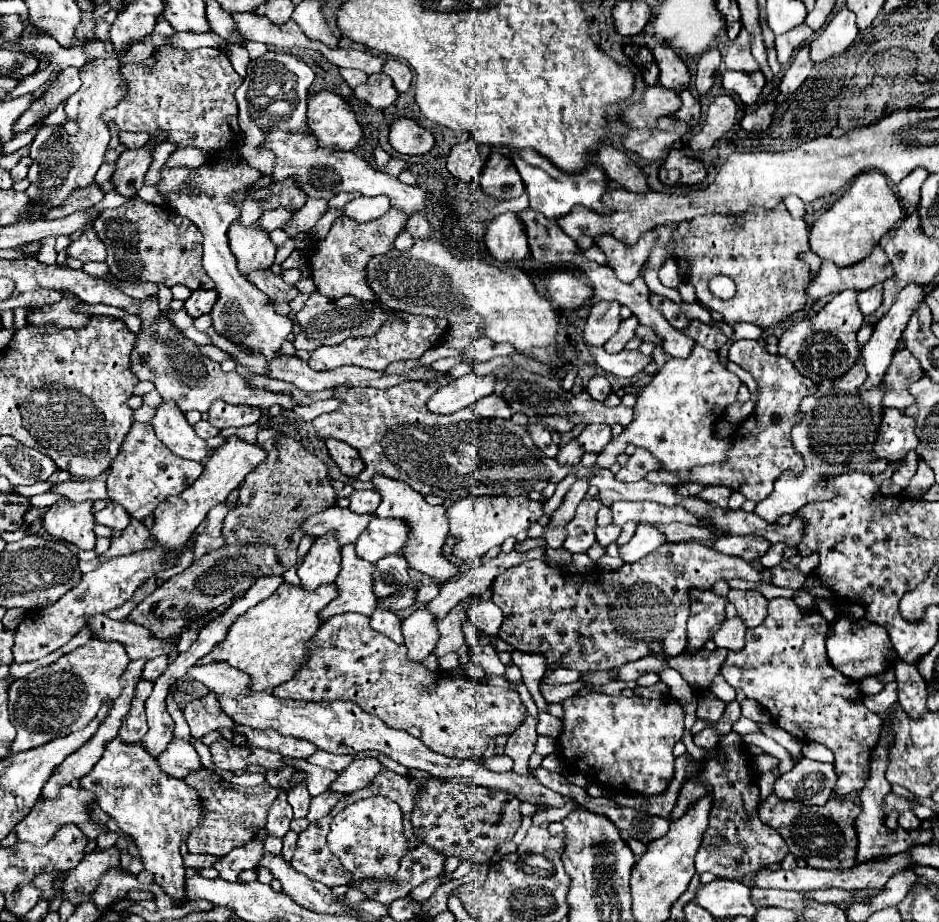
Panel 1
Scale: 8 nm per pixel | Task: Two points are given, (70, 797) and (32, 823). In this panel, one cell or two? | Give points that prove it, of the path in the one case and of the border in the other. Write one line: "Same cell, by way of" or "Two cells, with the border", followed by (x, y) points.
Same cell, by way of (51, 809)

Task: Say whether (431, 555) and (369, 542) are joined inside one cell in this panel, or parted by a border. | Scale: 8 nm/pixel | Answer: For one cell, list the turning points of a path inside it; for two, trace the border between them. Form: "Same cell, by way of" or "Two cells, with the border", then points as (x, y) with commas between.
Two cells, with the border (376, 517), (398, 518), (401, 520), (405, 520), (405, 522), (409, 524), (409, 526), (411, 527), (411, 533), (408, 546), (405, 548), (405, 557)

